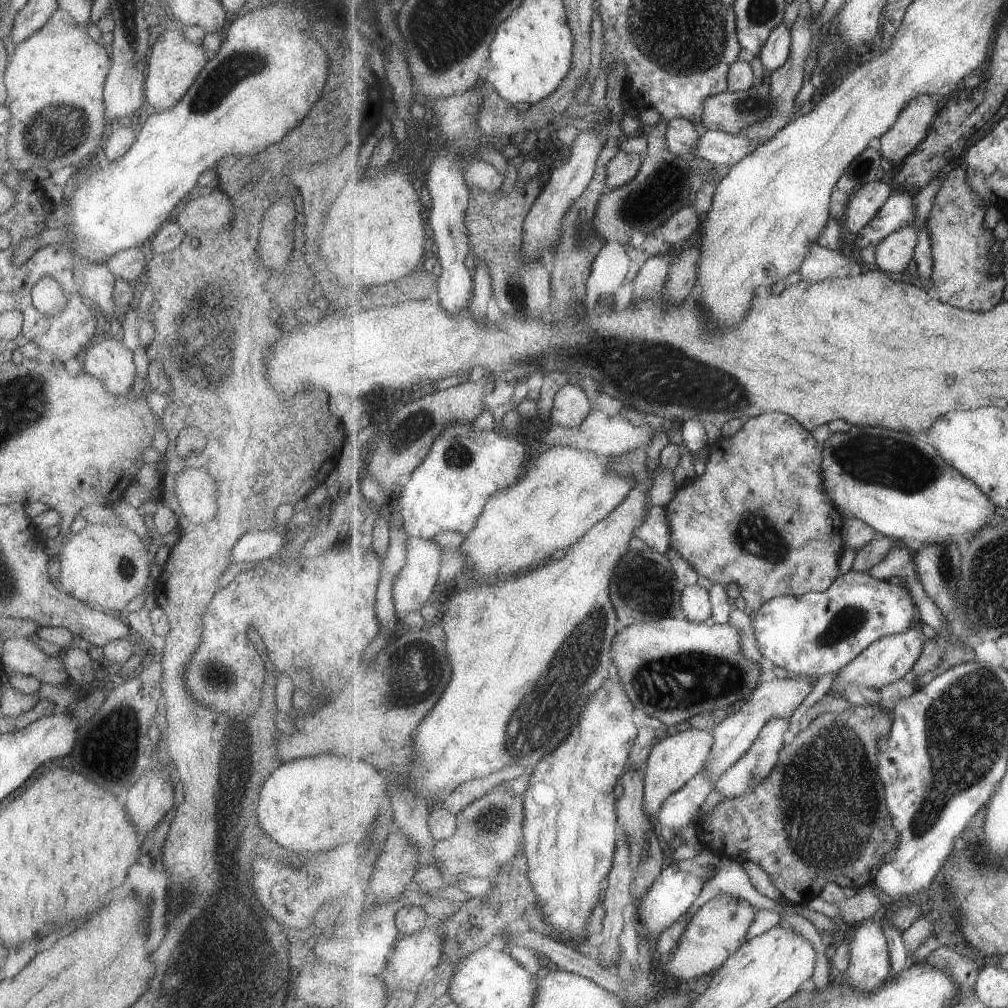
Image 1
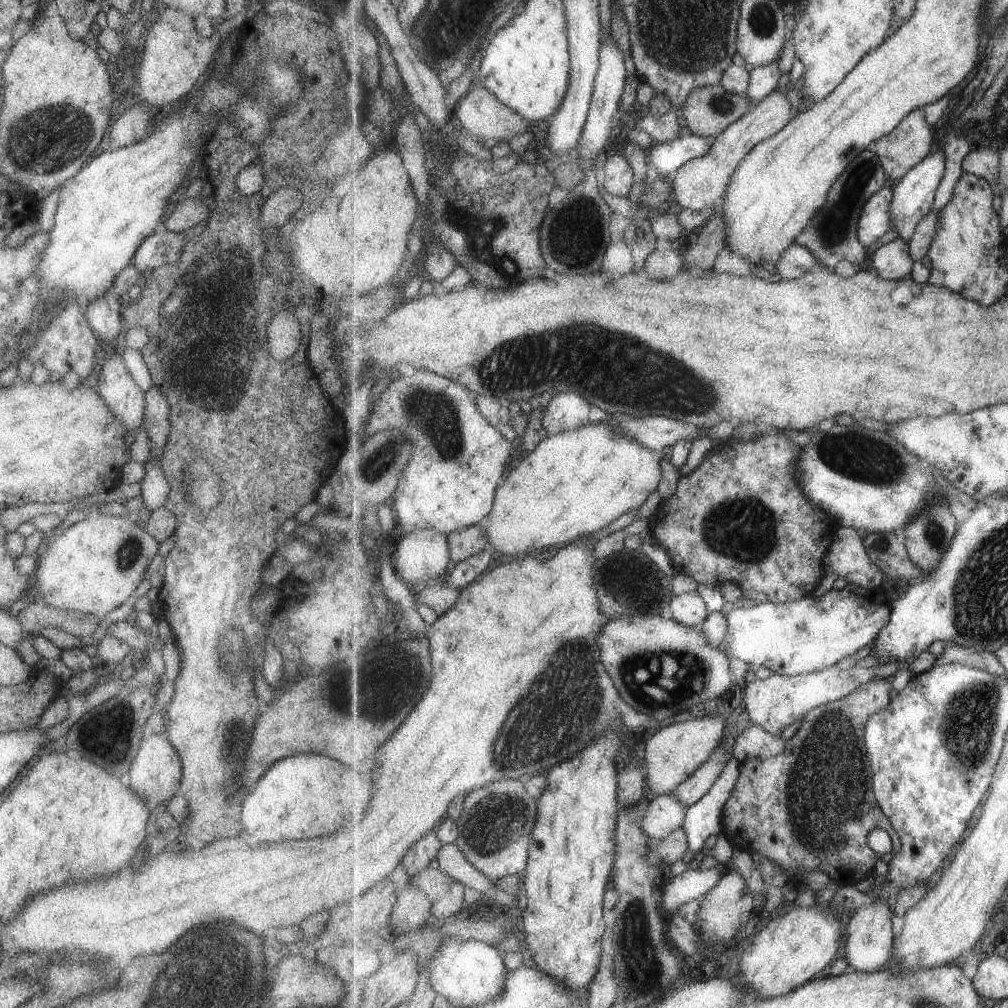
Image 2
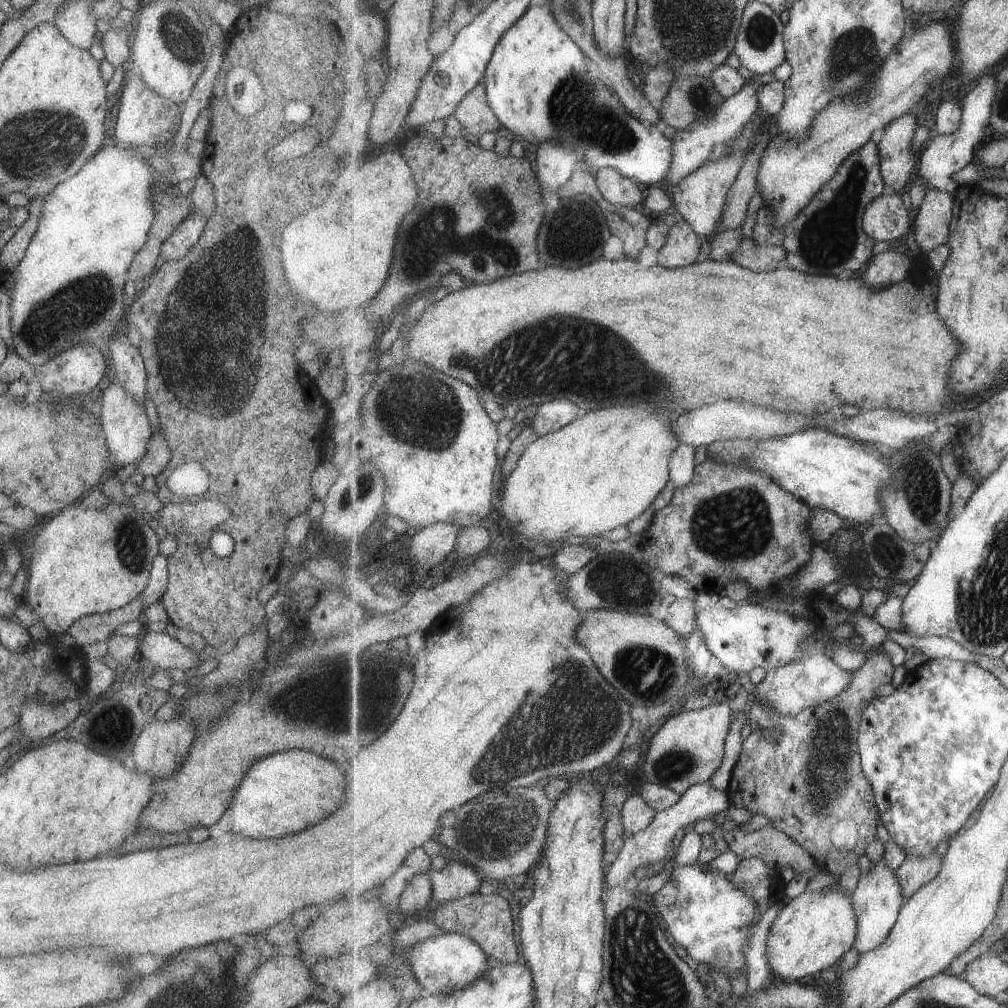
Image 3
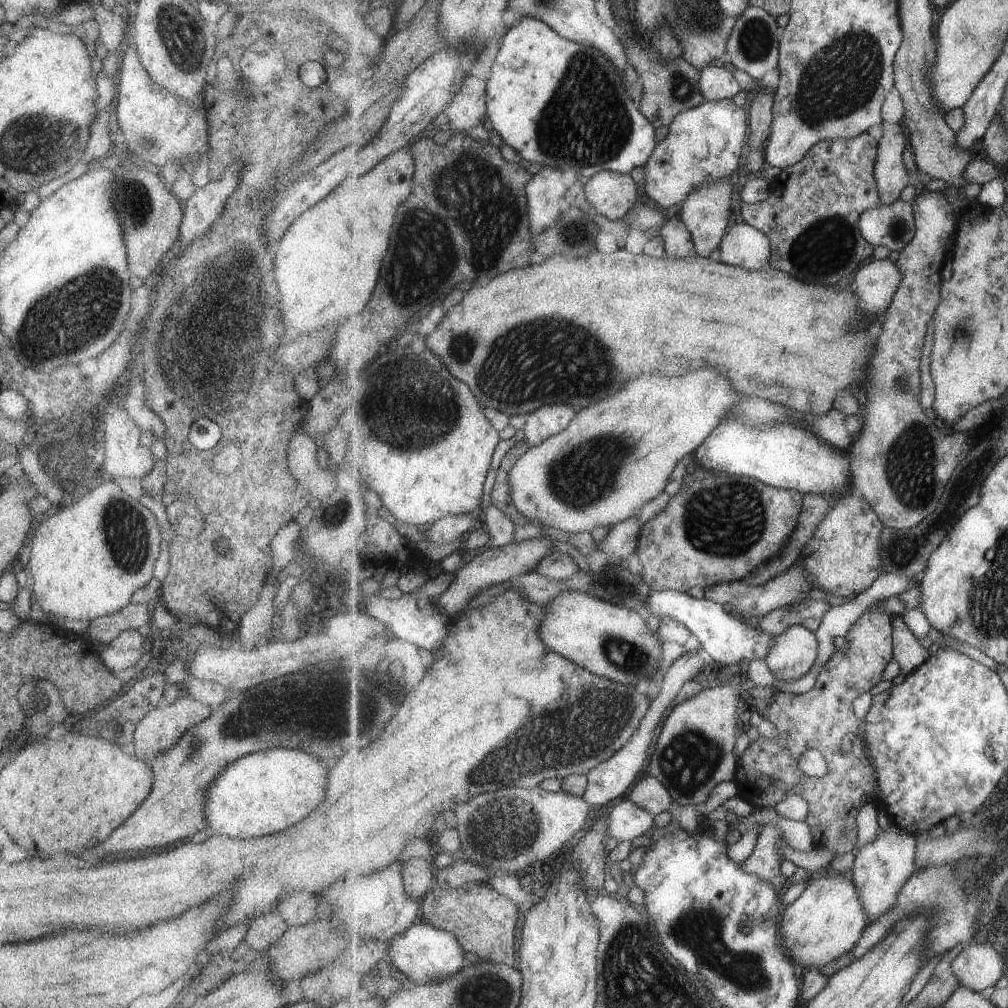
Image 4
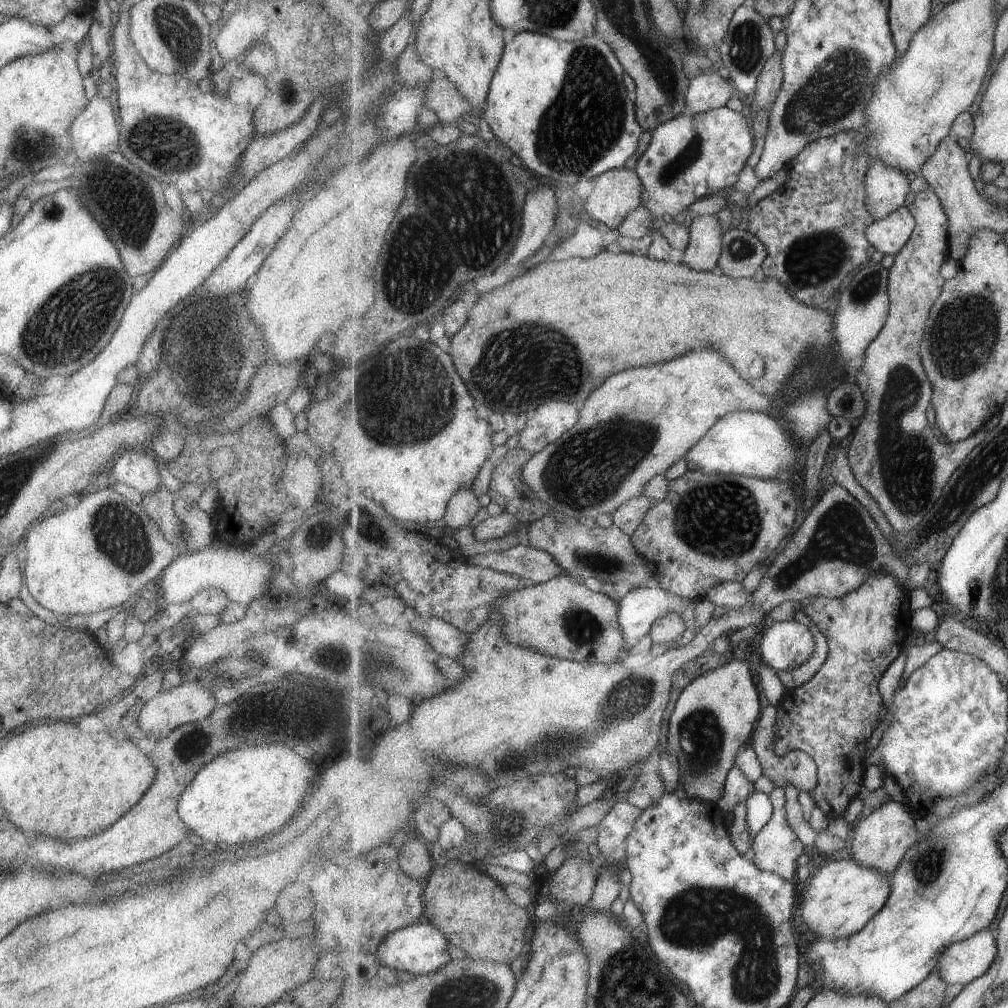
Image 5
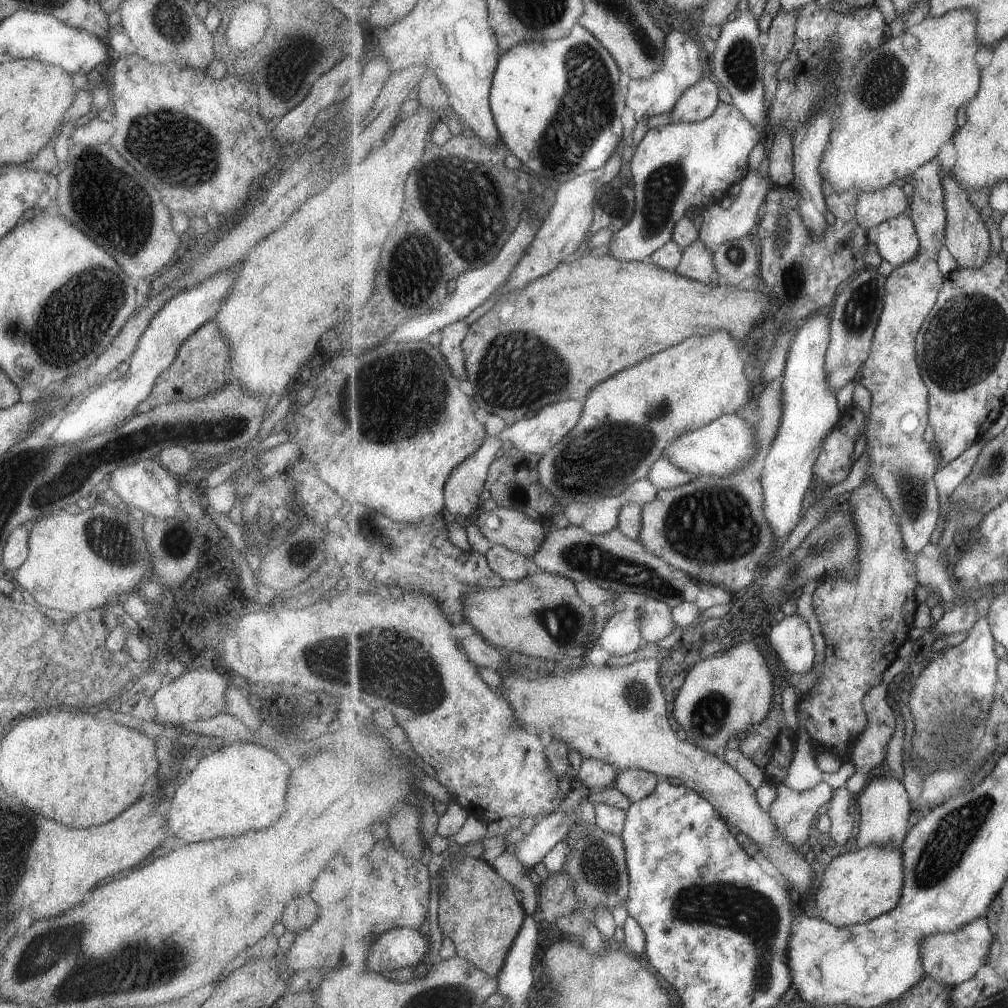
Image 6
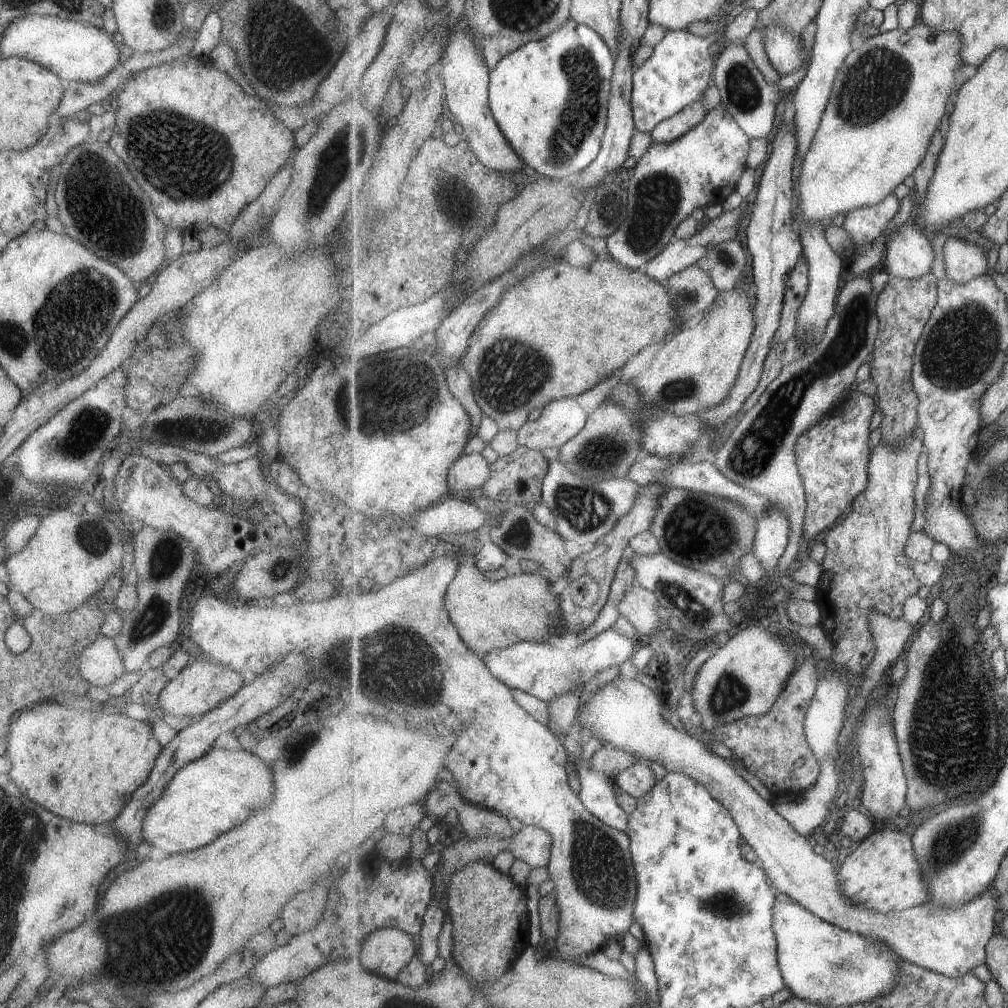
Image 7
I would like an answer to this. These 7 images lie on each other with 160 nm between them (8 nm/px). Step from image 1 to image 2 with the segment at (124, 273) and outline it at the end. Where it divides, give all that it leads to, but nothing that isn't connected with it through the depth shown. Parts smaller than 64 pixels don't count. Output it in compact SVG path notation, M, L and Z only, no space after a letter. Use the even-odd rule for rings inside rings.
M159 228L141 241L130 263L141 273L172 263L178 259L184 242L181 233Z

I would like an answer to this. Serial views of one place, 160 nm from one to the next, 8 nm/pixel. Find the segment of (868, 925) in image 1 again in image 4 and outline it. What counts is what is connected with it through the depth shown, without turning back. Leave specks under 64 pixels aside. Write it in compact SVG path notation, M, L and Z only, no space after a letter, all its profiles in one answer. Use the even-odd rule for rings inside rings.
M890 822L890 827L886 831L879 833L877 840L874 843L868 844L859 850L859 853L855 857L853 864L852 878L856 884L856 889L861 902L864 904L865 910L868 914L868 924L875 923L881 915L892 910L898 903L898 897L900 896L901 889L905 886L905 883L913 876L916 871L916 846L918 840L916 835L907 832L899 825L895 825Z

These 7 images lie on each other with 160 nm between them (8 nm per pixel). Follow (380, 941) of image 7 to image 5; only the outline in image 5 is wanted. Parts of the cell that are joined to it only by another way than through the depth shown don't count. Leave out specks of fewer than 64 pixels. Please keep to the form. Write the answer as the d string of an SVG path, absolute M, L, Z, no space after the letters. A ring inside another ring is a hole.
M425 919L424 922L421 920L392 932L380 944L375 953L383 970L394 972L401 970L401 972L409 972L413 976L431 975L451 962L451 952L447 949L448 943L448 938L444 935L444 932Z

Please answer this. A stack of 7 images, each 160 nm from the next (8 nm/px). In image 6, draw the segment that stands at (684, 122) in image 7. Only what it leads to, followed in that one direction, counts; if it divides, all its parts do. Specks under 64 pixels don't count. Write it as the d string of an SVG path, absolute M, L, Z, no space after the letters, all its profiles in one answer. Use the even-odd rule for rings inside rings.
M705 74L695 84L692 84L677 101L673 108L673 123L699 122L708 119L717 107L719 100L719 87L711 74Z

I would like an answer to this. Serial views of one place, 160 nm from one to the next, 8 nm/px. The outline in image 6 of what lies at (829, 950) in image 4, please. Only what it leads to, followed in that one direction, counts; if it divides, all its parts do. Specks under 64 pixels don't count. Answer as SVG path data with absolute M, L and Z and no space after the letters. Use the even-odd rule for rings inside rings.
M891 847L857 848L854 852L843 853L835 857L826 868L818 893L816 894L815 912L819 918L826 920L836 927L851 927L866 923L897 906L905 884L904 858L901 849Z

